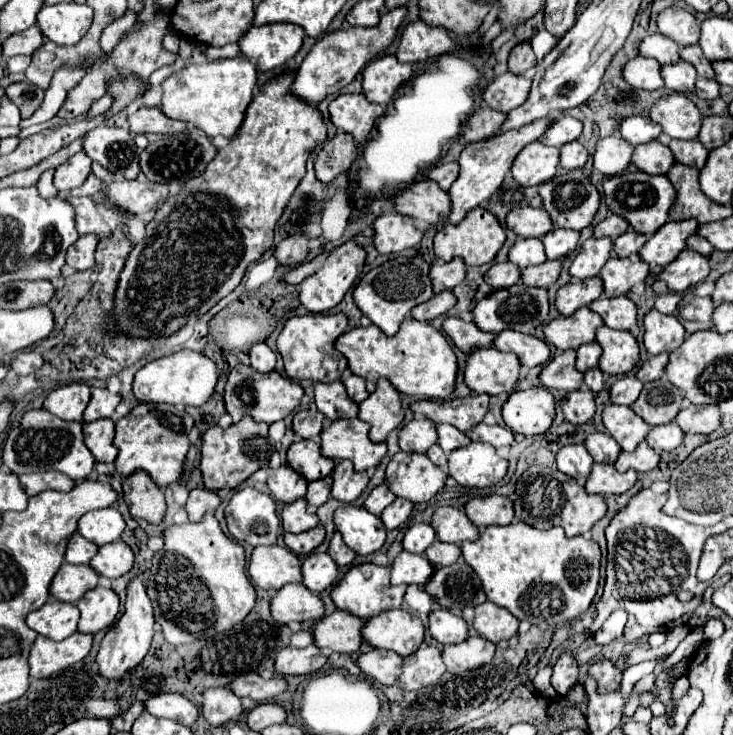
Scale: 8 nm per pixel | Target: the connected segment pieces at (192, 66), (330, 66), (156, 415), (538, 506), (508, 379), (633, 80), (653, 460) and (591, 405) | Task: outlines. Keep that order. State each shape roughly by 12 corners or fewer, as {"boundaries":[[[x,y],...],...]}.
{"boundaries":[[[251,61],[189,63],[161,111],[233,139],[257,87]],[[407,9],[375,27],[325,33],[291,93],[307,105],[339,93],[395,39]],[[139,403],[115,433],[117,473],[181,479],[193,419]],[[551,467],[515,483],[517,521],[567,537],[607,513],[603,497]],[[495,347],[475,349],[465,385],[475,393],[511,393],[519,359]],[[637,55],[621,75],[635,89],[661,89],[661,65]],[[647,443],[633,453],[621,451],[617,471],[651,471],[659,465],[659,453]],[[593,391],[565,393],[561,409],[573,425],[587,423],[595,413]]]}

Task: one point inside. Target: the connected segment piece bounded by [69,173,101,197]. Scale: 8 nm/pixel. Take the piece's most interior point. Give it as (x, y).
(92, 184)

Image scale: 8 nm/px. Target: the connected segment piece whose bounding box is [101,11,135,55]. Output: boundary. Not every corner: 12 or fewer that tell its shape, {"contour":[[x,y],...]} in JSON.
{"contour":[[127,11],[105,27],[101,49],[105,55],[115,49],[121,35],[133,23],[135,13]]}

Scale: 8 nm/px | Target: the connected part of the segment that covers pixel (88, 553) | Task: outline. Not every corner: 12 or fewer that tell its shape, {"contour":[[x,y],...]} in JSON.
{"contour":[[73,533],[65,551],[67,563],[85,565],[97,545]]}

